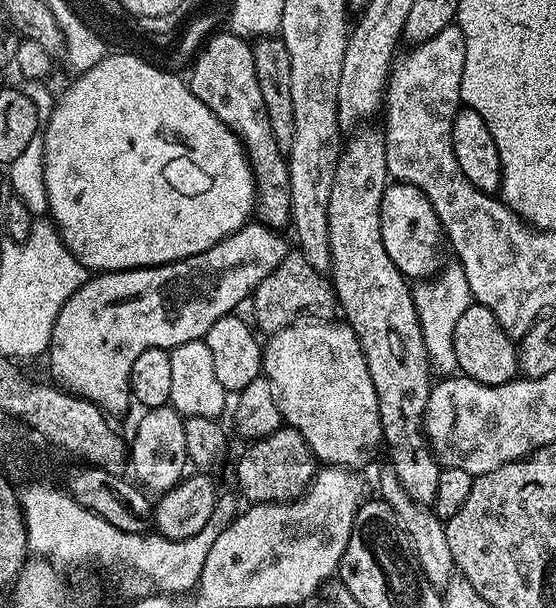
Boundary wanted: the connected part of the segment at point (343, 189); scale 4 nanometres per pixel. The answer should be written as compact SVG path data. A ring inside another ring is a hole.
M372 126L361 127L347 137L330 186L330 283L335 292L335 303L344 311L343 319L360 339L366 366L378 394L382 444L385 449L388 447L388 460L392 463L389 464L390 471L398 474L398 482L402 482L402 490L406 490L410 498L428 506L438 491L438 474L442 467L435 452L428 447L428 438L424 435L424 411L430 391L428 351L422 338L420 319L412 301L409 281L398 270L398 266L390 262L390 254L386 254L386 246L382 242L380 199L388 188L390 177L386 166L383 131L376 129L375 132L368 127Z

